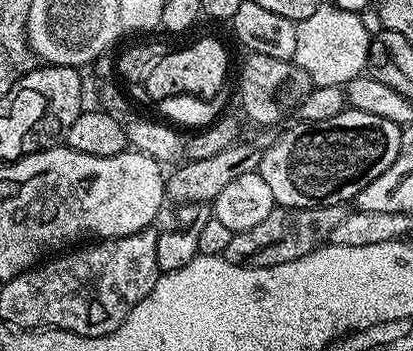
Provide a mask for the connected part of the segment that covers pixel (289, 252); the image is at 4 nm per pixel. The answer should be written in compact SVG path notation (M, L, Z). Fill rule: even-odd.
M275 205L274 210L268 212L268 217L260 220L260 224L234 234L224 256L237 266L275 266L300 260L300 256L308 256L323 245L346 214L342 206L292 208Z

